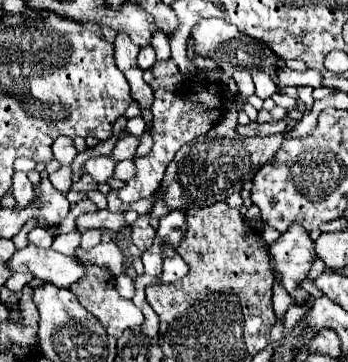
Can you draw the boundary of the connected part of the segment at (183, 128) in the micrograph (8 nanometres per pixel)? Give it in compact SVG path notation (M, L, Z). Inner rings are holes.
M192 75L186 81L188 81L188 85L186 85L184 91L168 91L164 87L158 87L154 91L154 105L152 105L154 147L148 155L136 159L136 169L138 169L136 177L130 179L118 191L118 197L124 203L132 203L132 201L138 201L146 195L152 195L160 187L166 165L172 161L174 153L182 145L190 143L194 137L208 133L222 119L222 115L224 115L224 111L222 111L222 107L224 107L224 87L220 83L210 83L200 75Z

